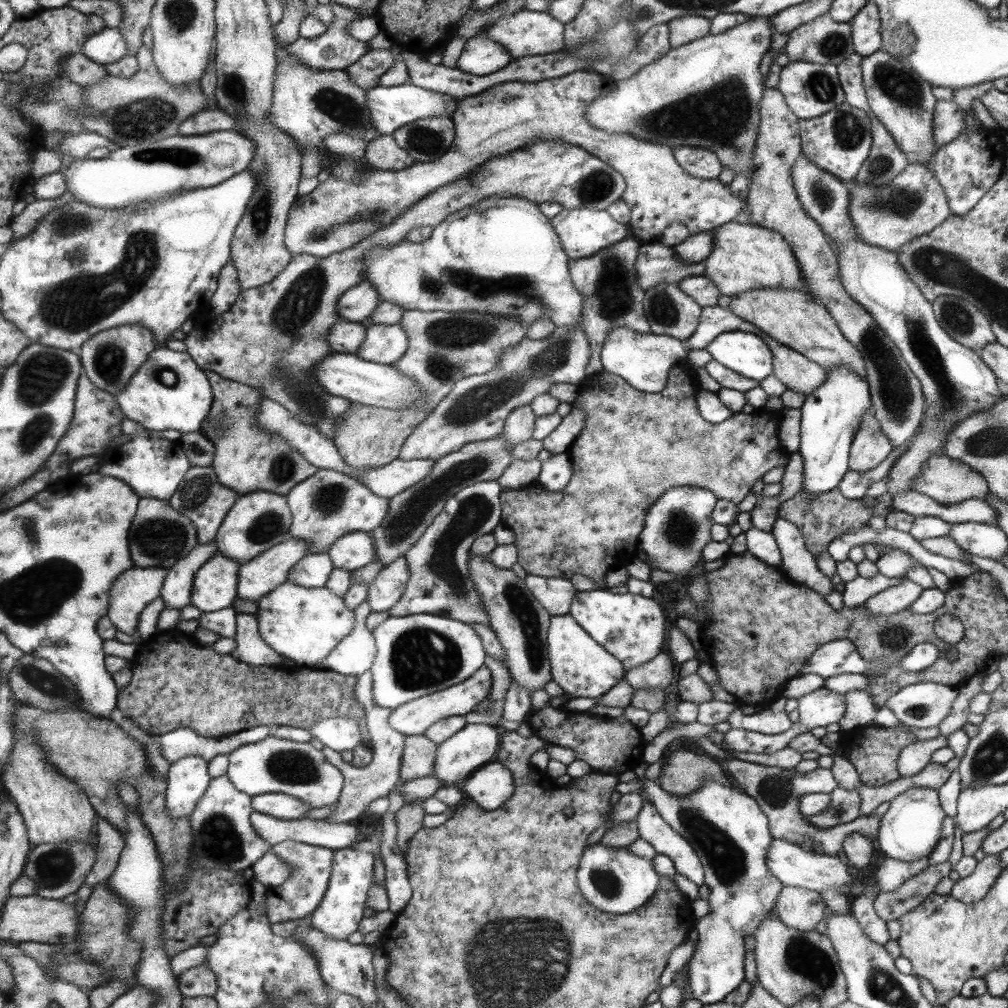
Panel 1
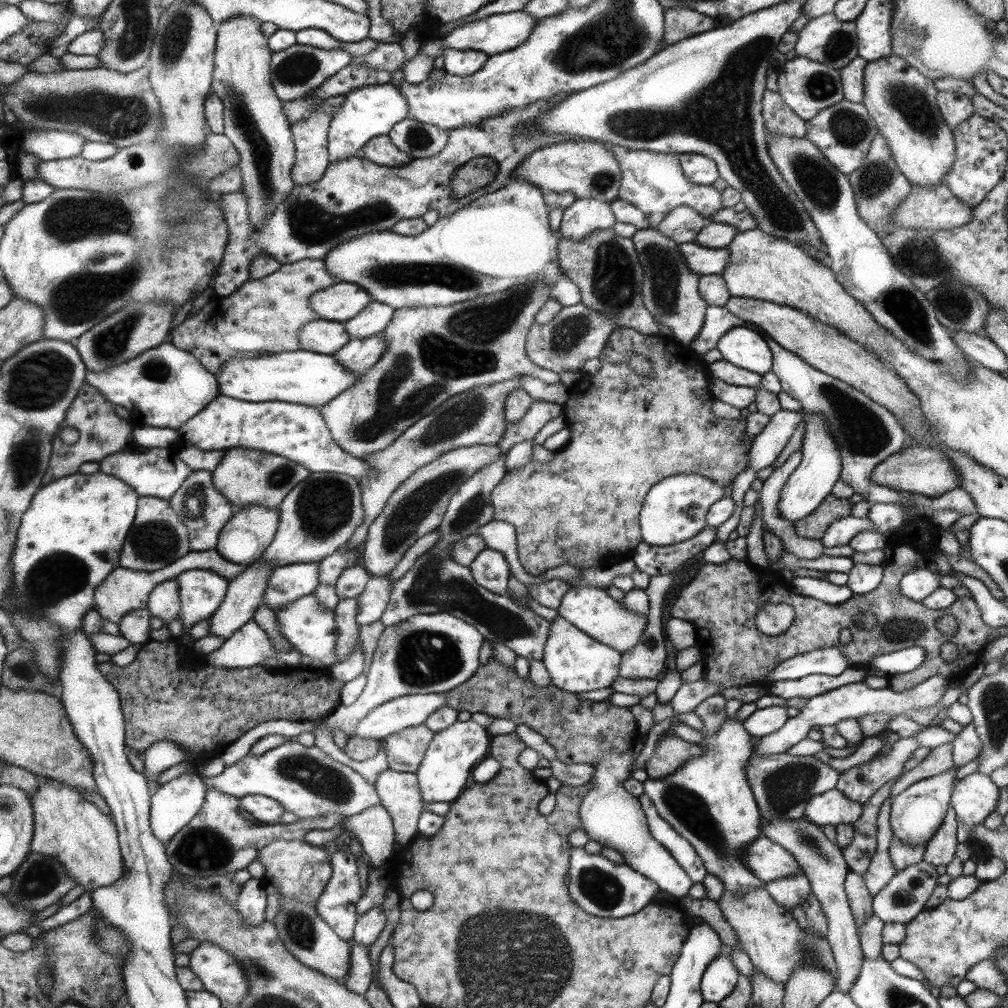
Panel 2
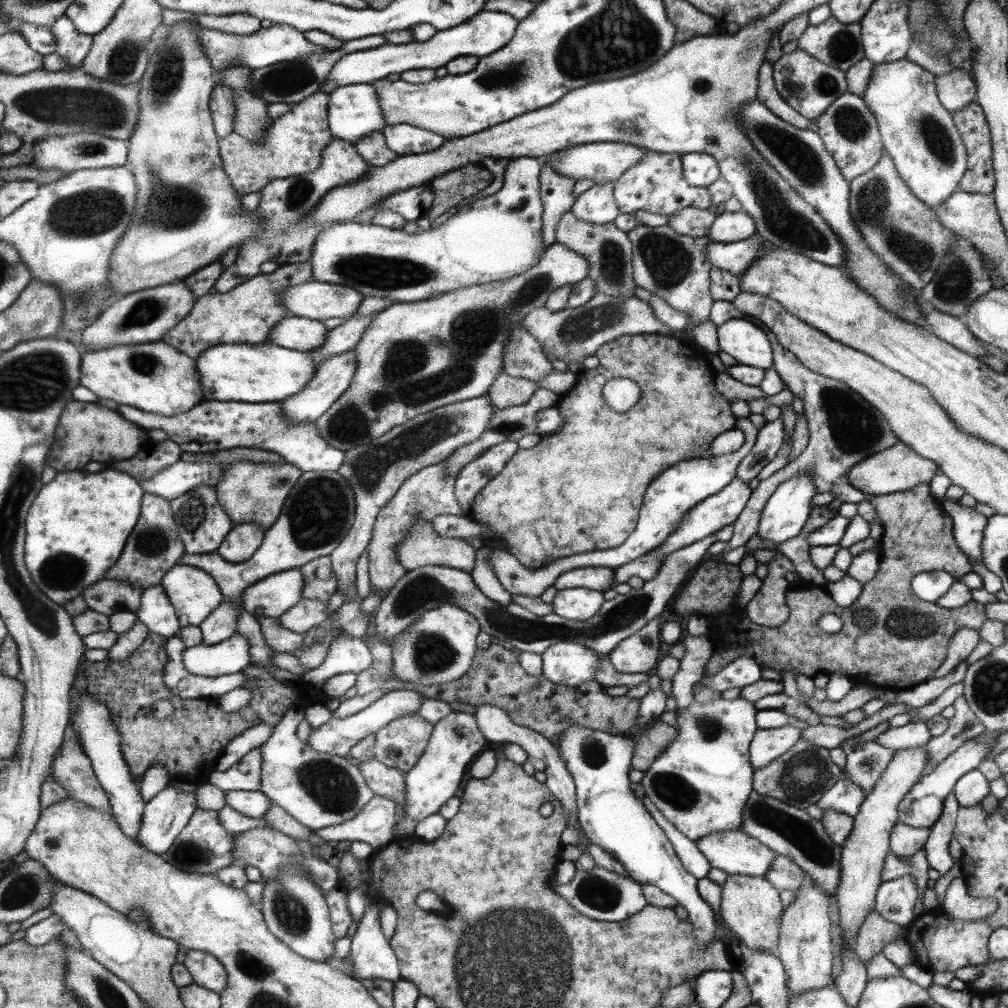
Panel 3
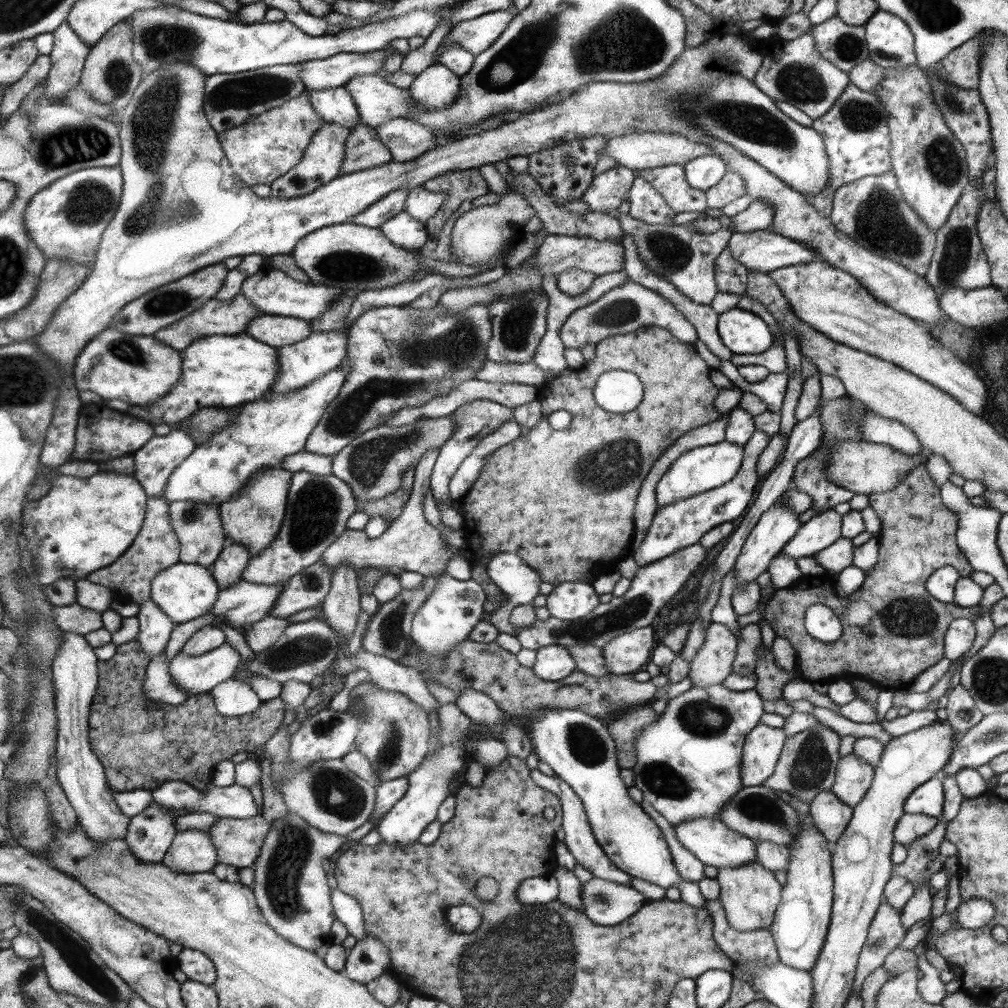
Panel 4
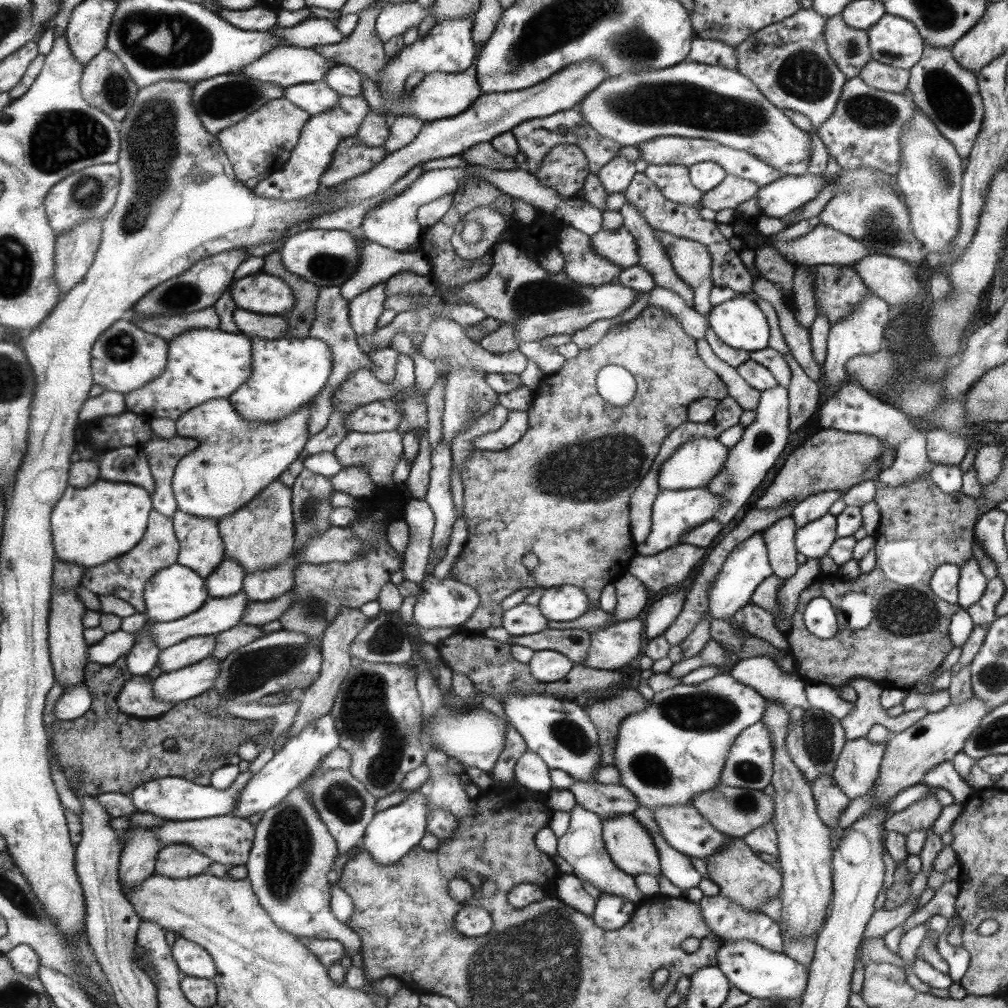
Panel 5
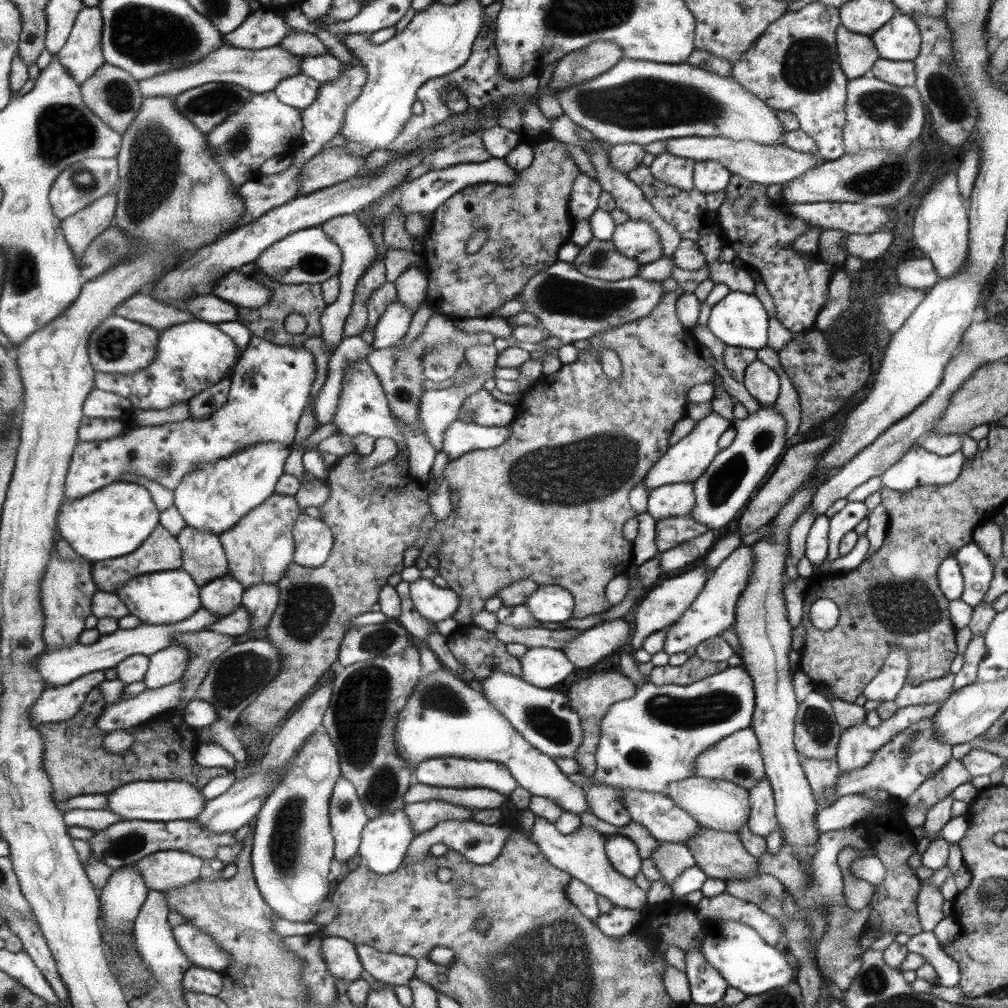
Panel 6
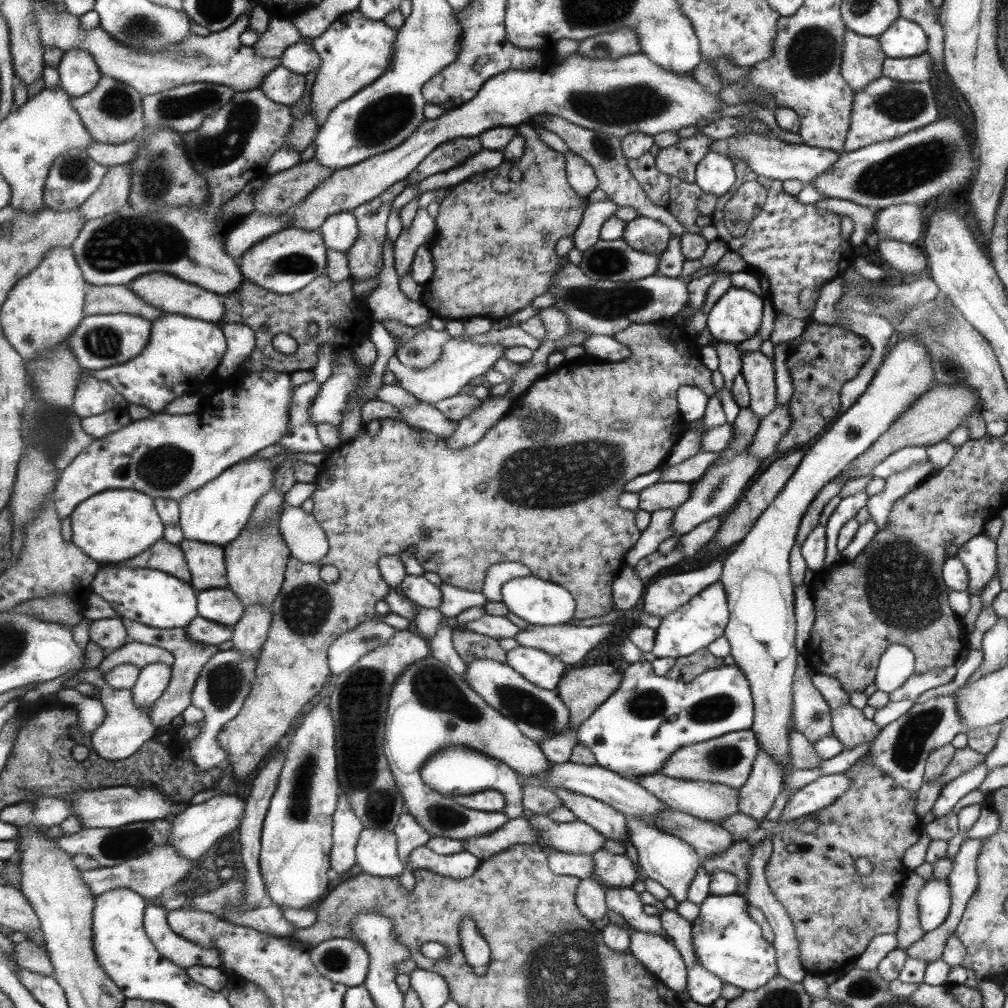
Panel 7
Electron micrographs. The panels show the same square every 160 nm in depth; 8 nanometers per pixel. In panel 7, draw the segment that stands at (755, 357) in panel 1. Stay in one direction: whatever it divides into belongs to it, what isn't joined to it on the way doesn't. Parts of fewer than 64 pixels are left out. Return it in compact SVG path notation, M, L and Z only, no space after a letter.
M731 286L705 315L709 334L719 343L739 344L757 334L763 297Z

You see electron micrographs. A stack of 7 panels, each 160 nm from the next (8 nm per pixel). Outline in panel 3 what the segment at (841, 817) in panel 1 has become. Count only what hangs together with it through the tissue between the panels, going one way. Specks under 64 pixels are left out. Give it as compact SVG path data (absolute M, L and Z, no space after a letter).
M844 738L838 747L846 754L842 776L861 787L865 796L873 790L876 780L879 780L894 755L893 749L885 748L875 740L863 741L857 745L853 743L853 738Z

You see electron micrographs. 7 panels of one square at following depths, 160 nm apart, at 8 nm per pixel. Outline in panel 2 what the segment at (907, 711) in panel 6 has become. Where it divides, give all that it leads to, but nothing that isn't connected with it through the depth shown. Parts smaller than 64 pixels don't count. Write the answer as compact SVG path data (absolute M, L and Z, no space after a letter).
M835 788L827 790L824 794L811 797L804 808L804 818L812 821L819 828L825 824L852 824L859 818L862 805L849 800Z

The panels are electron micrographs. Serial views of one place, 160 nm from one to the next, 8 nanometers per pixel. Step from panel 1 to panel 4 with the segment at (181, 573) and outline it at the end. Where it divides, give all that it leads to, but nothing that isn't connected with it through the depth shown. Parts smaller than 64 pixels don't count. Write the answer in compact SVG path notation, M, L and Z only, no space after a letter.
M152 598L140 606L140 632L137 642L141 644L143 652L151 658L164 652L171 641L171 636L178 625Z

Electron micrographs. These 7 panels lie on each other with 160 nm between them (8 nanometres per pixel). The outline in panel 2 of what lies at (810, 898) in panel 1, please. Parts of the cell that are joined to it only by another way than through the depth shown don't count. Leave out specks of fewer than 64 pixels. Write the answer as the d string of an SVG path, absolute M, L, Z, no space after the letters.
M801 871L773 882L765 882L763 887L769 896L772 896L772 899L786 911L801 904L812 890L808 877Z

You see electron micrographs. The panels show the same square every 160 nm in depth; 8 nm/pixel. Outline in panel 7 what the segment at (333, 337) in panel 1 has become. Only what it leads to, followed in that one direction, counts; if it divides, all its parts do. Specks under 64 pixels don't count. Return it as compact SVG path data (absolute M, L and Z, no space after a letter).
M151 272L143 274L129 285L140 297L153 304L159 310L167 310L170 313L177 313L183 316L196 317L197 320L220 322L224 316L224 305L221 304L221 296L207 292L196 284L181 280L180 277L165 272Z

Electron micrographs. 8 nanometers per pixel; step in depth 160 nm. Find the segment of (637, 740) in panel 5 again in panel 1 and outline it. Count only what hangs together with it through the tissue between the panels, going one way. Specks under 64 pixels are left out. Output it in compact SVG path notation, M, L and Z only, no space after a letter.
M667 750L662 752L663 760L648 765L644 772L643 791L641 794L649 795L649 802L653 804L661 818L682 836L695 851L704 872L703 884L708 888L707 904L708 912L702 917L694 919L694 930L697 933L696 945L690 959L684 964L686 970L687 986L691 997L702 1005L722 1002L723 998L730 994L744 982L743 975L743 937L752 936L758 928L758 924L772 912L776 899L780 895L781 881L770 873L766 865L766 856L771 844L771 836L767 830L767 819L764 811L753 800L753 797L740 793L736 788L727 788L717 785L713 781L707 781L697 791L683 796L673 796L658 785L660 774L664 770L665 757L670 754Z

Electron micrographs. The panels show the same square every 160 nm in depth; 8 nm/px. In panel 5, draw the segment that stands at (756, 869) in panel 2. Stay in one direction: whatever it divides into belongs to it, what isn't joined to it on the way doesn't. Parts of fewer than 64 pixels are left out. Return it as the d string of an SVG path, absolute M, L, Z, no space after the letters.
M693 805L685 806L658 806L652 809L653 818L656 820L658 827L664 839L677 852L684 853L690 858L703 859L706 856L712 856L714 852L720 850L730 842L730 837L718 831L704 816L701 816Z

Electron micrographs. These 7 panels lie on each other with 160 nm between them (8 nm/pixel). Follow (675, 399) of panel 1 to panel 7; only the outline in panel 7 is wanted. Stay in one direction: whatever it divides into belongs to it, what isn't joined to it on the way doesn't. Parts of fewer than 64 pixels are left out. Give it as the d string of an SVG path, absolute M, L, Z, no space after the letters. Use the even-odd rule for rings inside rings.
M671 319L662 320L655 323L630 324L623 330L616 332L612 336L619 344L622 344L629 350L630 355L622 361L600 362L594 361L590 364L578 365L573 363L561 364L556 370L549 371L547 374L537 379L532 387L532 392L526 400L518 399L513 402L509 412L501 417L487 432L484 437L475 444L466 444L457 450L449 450L445 444L445 438L437 438L425 430L413 429L413 427L398 425L392 418L379 419L380 427L377 435L369 436L367 432L358 439L351 439L348 442L341 443L335 450L327 453L326 458L319 466L318 480L315 483L316 489L310 494L310 500L313 504L312 516L319 524L328 544L328 552L319 560L319 563L309 563L303 565L296 558L288 559L287 571L284 573L284 584L280 587L275 599L271 601L270 608L272 612L272 622L268 630L268 638L264 646L260 649L256 661L256 677L242 704L241 710L218 734L218 743L227 753L225 764L230 764L234 783L246 780L247 774L255 770L257 762L275 746L275 742L285 734L289 728L291 720L297 716L297 712L310 702L311 696L315 696L321 690L321 686L327 682L330 668L327 668L328 653L327 648L335 643L344 632L352 630L359 624L375 618L376 613L373 610L377 600L384 600L384 596L390 589L381 577L377 561L385 555L399 556L410 547L416 548L415 559L418 566L425 572L434 573L440 578L441 583L467 590L469 592L481 592L483 580L485 579L486 569L493 564L501 562L519 562L526 568L529 568L530 575L543 581L551 581L553 584L560 585L567 589L576 603L575 620L582 618L593 618L607 614L612 608L612 583L616 579L620 569L625 566L624 559L627 550L633 549L637 540L640 539L639 532L634 524L634 513L625 511L617 506L619 495L625 490L626 482L633 480L639 474L647 474L657 467L667 458L667 454L672 450L673 444L680 439L683 428L682 416L679 416L677 410L678 400L675 400L675 392L681 386L698 386L708 397L716 395L712 387L709 371L701 362L699 362L699 346L691 346L691 338L679 328L679 336L673 330ZM331 565L337 569L339 578L331 584L324 584L318 574L322 566Z

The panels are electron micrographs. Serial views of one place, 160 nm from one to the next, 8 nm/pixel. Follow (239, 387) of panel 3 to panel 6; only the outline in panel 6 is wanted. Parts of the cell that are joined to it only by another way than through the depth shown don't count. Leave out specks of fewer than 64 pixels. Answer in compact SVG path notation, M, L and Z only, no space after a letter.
M190 320L161 331L156 359L137 374L109 374L97 372L95 388L116 392L141 410L167 410L179 402L189 402L210 386L229 381L239 361L238 346L232 337L208 321Z

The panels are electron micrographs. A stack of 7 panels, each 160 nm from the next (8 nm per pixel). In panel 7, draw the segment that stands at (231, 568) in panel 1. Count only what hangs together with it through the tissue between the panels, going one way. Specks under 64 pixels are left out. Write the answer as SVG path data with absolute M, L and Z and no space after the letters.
M102 568L93 587L123 620L134 620L155 628L187 628L199 614L196 588L156 569Z

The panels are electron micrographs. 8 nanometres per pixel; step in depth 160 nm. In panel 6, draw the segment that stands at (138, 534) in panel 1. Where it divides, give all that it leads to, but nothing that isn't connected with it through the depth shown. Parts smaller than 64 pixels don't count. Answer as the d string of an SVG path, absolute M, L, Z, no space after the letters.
M159 523L151 538L136 552L122 556L120 559L109 559L100 562L93 561L93 579L97 582L97 588L103 592L115 593L121 585L125 585L137 576L163 572L167 570L182 569L184 564L184 553L177 537L173 536L165 526Z

